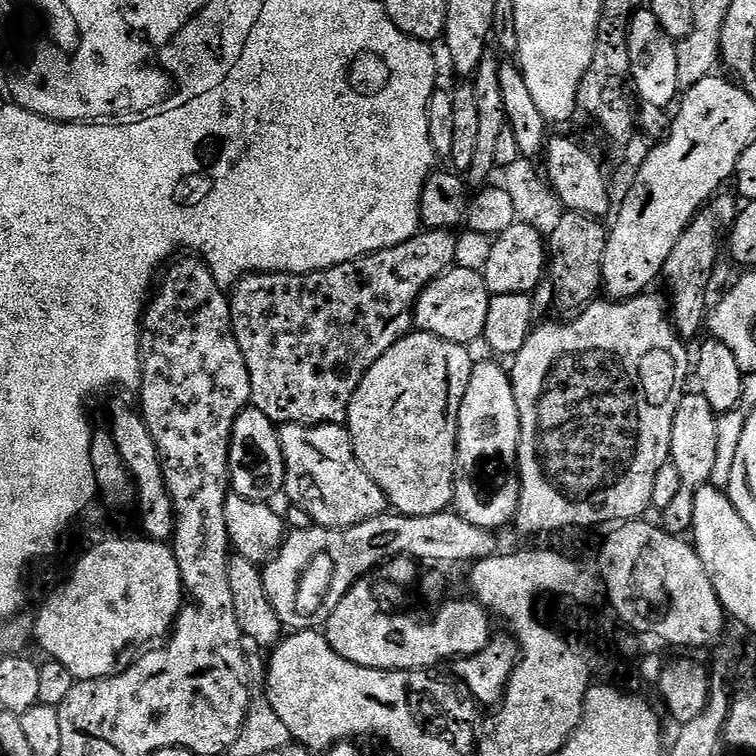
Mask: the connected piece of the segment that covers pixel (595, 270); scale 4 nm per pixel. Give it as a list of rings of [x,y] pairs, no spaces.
[[[565,211],[562,222],[559,223],[558,230],[555,230],[555,232],[550,235],[550,276],[552,274],[553,278],[556,279],[556,285],[552,288],[552,296],[556,299],[556,308],[560,312],[572,312],[568,314],[579,314],[583,312],[584,309],[589,308],[597,297],[601,295],[602,285],[604,283],[604,255],[606,254],[606,246],[608,245],[608,237],[610,235],[609,229],[604,229],[602,225],[604,224],[601,223],[599,219],[593,219],[590,216],[581,215],[578,212]]]

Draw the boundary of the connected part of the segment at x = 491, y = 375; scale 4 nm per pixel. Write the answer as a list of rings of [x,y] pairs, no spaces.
[[[477,363],[473,367],[470,386],[466,386],[460,407],[456,454],[456,479],[452,489],[454,511],[479,528],[500,530],[503,524],[511,520],[513,523],[520,510],[520,414],[512,389],[512,377],[496,364]]]

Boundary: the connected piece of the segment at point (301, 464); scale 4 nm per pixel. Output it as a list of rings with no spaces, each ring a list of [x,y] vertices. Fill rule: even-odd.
[[[285,424],[279,429],[279,434],[284,460],[288,463],[286,496],[312,515],[313,525],[322,528],[353,528],[389,511],[390,505],[378,482],[374,482],[358,462],[352,435],[348,433],[347,427],[338,424]]]

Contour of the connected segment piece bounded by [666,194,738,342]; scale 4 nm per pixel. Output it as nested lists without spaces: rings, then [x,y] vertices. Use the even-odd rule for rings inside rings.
[[[717,194],[696,213],[694,219],[688,223],[688,228],[682,234],[682,238],[678,238],[678,242],[674,246],[674,250],[668,259],[668,267],[666,269],[666,280],[672,284],[676,284],[676,312],[674,308],[674,323],[677,332],[680,334],[681,340],[692,342],[696,336],[696,331],[700,327],[705,327],[706,317],[710,312],[710,304],[708,308],[708,283],[712,280],[712,275],[716,272],[716,255],[720,252],[720,231],[731,229],[738,220],[738,207],[736,208],[737,197],[724,196],[725,194]]]

